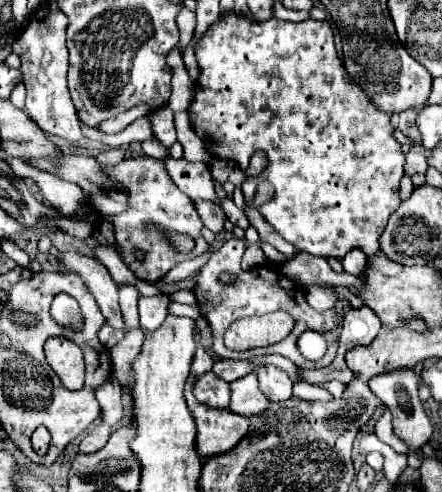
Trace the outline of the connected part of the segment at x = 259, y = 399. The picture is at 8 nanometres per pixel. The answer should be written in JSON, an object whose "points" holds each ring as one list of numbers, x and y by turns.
{"points":[[255,371,231,383,231,405,229,405,229,409,233,413,251,419,257,413,267,411,269,405,271,405,271,401,259,389]]}

